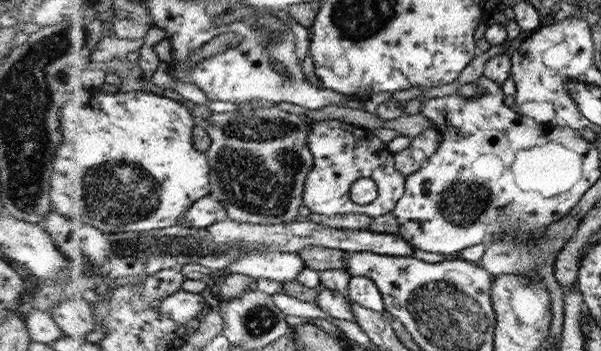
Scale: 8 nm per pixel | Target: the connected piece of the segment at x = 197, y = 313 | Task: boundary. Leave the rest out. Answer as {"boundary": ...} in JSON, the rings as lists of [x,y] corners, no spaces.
{"boundary":[[[180,290],[161,299],[159,309],[155,312],[165,317],[175,319],[178,323],[188,325],[190,321],[199,319],[206,311],[206,295]]]}

